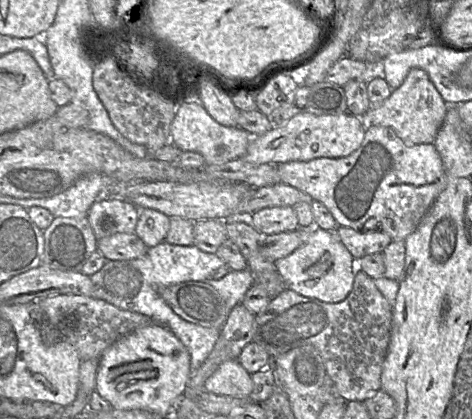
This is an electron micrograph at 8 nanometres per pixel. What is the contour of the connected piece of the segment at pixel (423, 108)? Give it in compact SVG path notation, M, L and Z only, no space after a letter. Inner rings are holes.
M412 68L403 84L379 106L371 106L361 117L365 125L378 125L390 128L407 144L431 144L441 128L448 110L448 104L430 80L428 74L420 68Z

